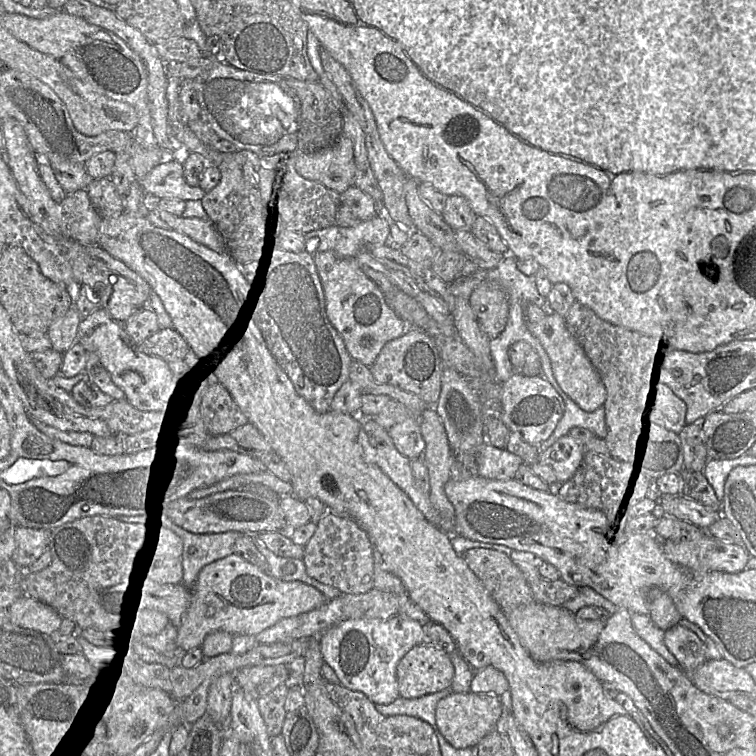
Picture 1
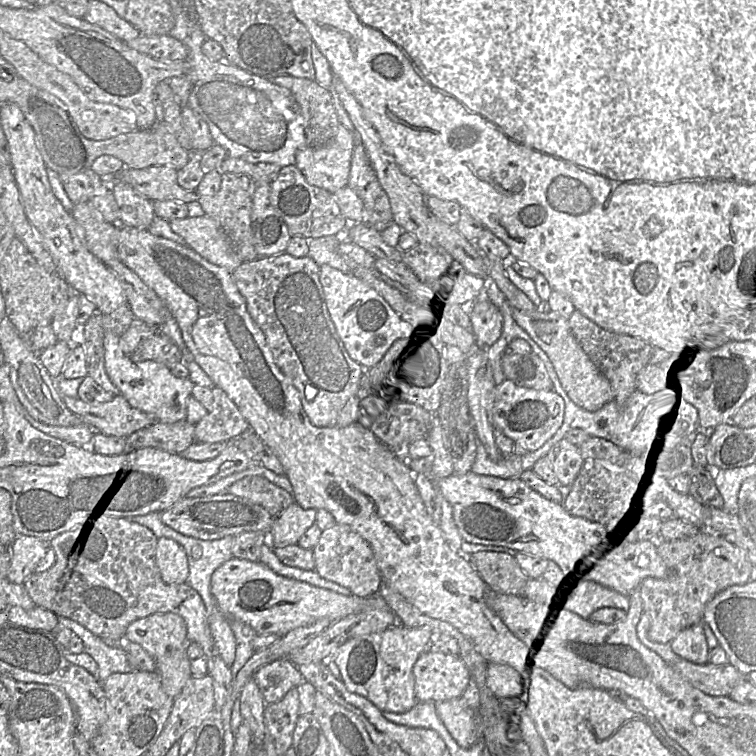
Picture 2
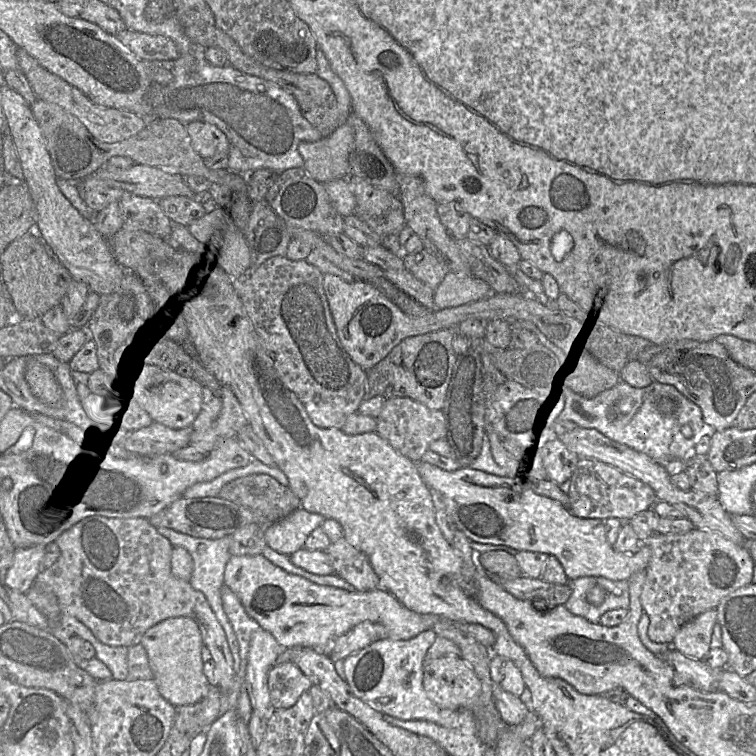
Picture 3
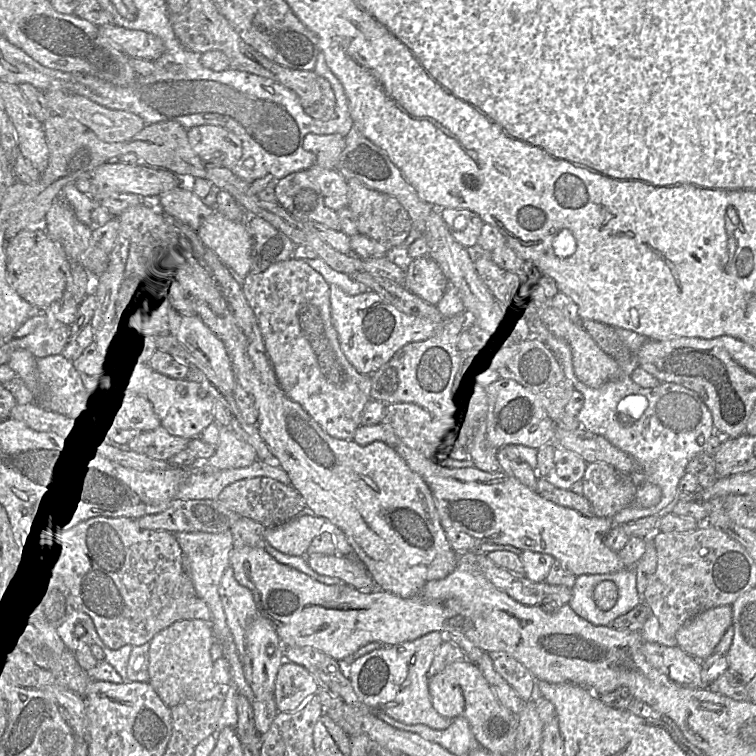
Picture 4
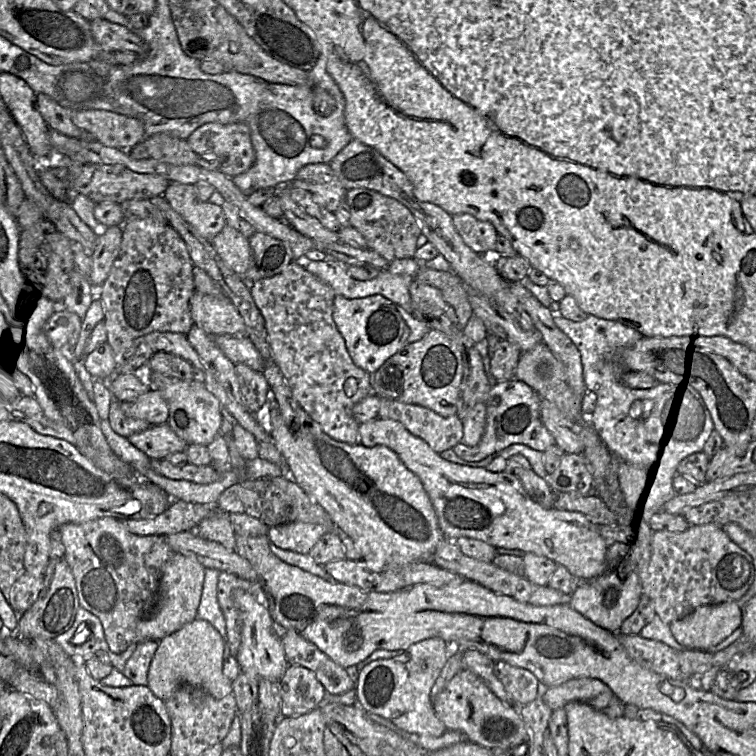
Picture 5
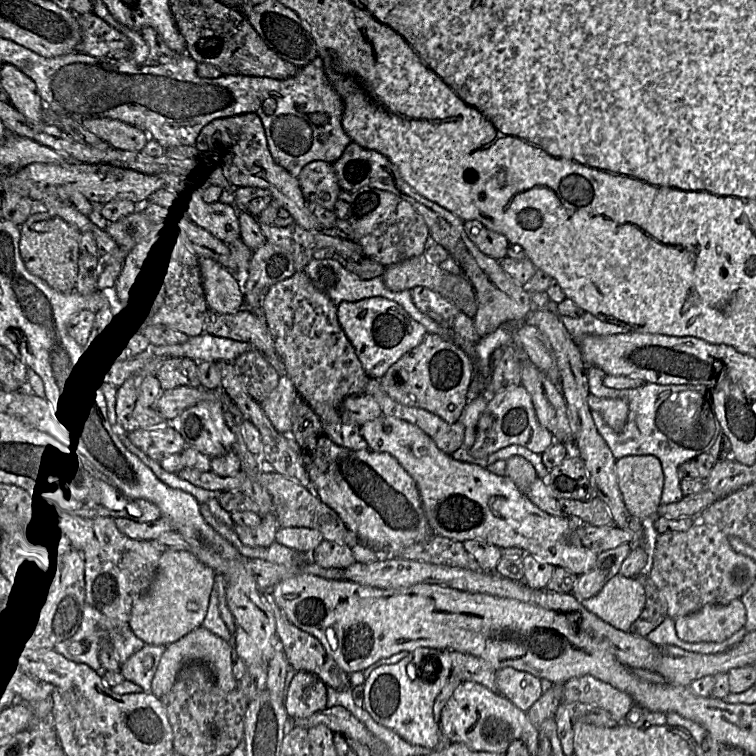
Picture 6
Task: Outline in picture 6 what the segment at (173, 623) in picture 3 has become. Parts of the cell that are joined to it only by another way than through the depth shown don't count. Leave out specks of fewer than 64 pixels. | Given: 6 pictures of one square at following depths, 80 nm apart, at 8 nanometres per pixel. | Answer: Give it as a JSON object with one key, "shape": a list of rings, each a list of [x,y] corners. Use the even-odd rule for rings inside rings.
{"shape":[[[200,626],[166,646],[151,683],[151,693],[158,698],[162,698],[172,688],[179,671],[191,663],[205,664],[213,673],[218,687],[222,690],[229,692],[237,688],[238,680],[233,675],[231,644],[204,626]]]}

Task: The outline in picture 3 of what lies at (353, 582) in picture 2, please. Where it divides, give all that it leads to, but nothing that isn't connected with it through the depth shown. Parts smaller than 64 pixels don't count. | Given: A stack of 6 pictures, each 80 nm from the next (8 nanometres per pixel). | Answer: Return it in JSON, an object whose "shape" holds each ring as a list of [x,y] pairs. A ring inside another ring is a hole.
{"shape":[[[345,537],[332,542],[325,552],[331,560],[334,574],[351,584],[356,591],[366,592],[380,588],[379,577],[367,556]]]}

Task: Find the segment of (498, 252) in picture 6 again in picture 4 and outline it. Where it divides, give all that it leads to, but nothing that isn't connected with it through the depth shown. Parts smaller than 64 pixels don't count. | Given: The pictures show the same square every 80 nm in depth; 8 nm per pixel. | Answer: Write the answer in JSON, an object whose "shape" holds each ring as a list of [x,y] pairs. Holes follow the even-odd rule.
{"shape":[[[439,209],[453,238],[466,249],[478,249],[477,242],[484,225],[482,219],[468,209]]]}

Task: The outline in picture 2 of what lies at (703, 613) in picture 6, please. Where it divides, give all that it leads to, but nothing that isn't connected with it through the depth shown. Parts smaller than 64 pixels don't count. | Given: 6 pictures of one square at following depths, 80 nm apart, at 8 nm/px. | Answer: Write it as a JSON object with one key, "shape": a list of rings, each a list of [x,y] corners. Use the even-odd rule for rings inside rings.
{"shape":[[[702,622],[681,630],[670,642],[672,650],[681,658],[696,664],[705,664],[709,657]]]}

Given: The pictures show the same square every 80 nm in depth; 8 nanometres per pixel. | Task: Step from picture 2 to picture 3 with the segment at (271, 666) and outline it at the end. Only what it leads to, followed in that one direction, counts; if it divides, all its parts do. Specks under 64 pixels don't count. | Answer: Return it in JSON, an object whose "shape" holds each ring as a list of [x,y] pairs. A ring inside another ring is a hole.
{"shape":[[[293,662],[275,664],[268,673],[272,709],[288,709],[313,686],[311,680]]]}

